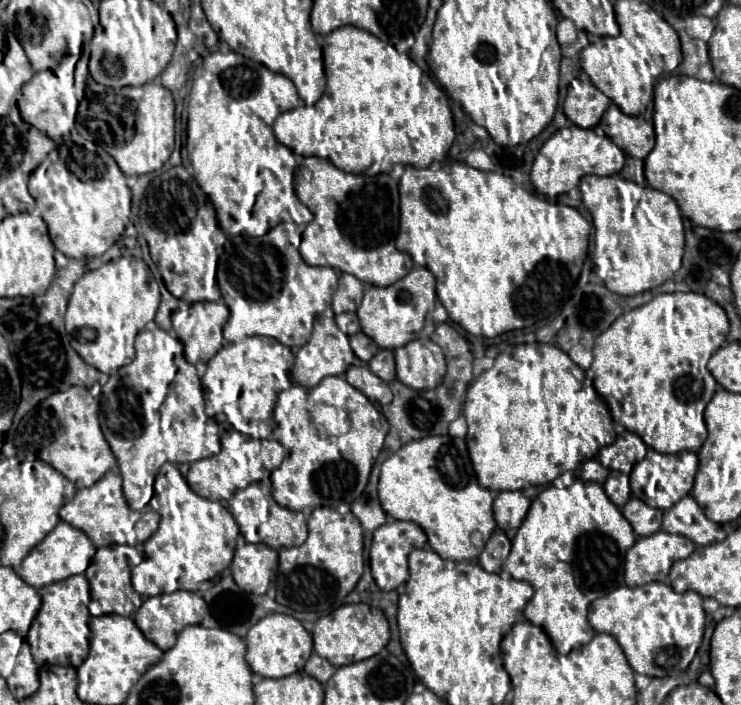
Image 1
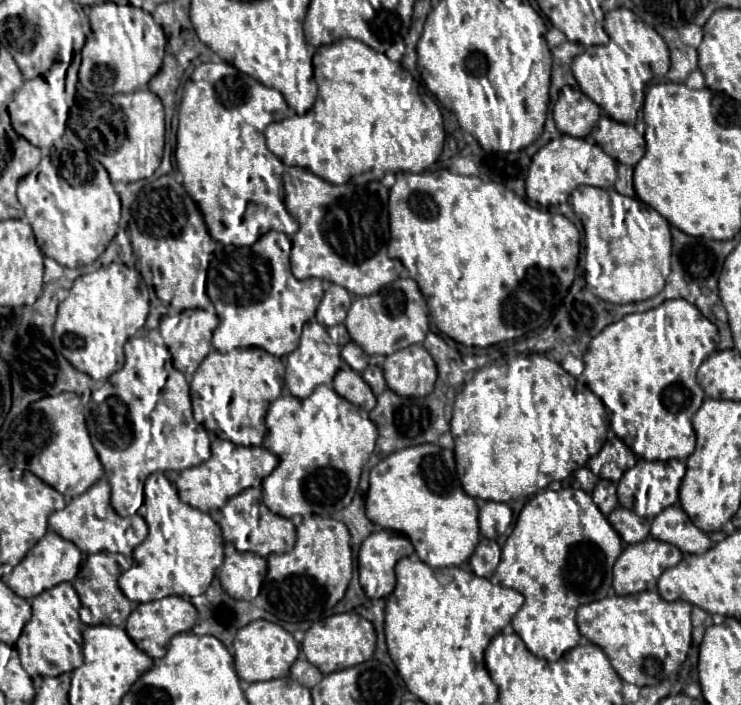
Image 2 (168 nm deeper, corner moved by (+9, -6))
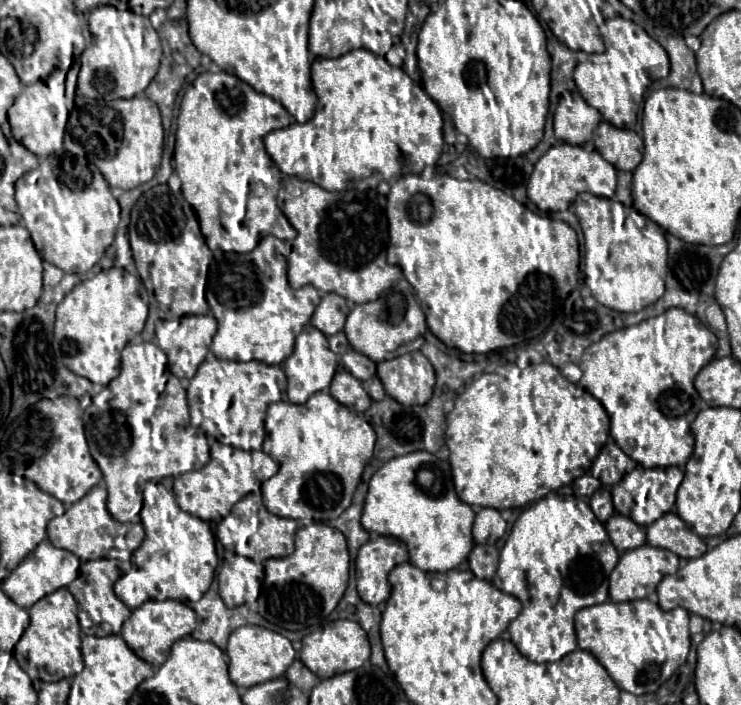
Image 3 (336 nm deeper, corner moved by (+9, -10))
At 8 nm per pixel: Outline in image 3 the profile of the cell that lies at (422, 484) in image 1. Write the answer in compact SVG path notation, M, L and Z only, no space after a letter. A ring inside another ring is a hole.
M426 450L388 460L370 480L362 526L368 532L394 536L408 546L410 562L424 572L458 568L474 548L474 512L454 492L450 464Z

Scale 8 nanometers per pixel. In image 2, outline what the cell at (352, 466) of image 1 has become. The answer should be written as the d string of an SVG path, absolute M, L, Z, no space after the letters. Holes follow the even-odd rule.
M318 386L310 398L302 400L286 394L274 400L266 414L266 428L268 432L264 436L264 448L274 452L274 456L278 456L280 460L278 468L262 480L264 504L274 514L286 518L292 518L296 514L318 514L330 518L346 504L350 504L360 480L362 466L374 451L374 444L378 438L377 427L368 418L368 412L340 398L330 386Z

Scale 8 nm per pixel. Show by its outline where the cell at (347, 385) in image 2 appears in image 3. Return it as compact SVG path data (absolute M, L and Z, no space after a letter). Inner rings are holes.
M336 372L332 384L330 384L330 394L344 406L348 406L352 412L366 412L372 404L370 396L364 392L362 384L350 374L350 372Z

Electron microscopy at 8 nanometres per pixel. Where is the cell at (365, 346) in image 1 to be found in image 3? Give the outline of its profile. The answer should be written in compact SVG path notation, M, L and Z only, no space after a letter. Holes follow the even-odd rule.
M350 350L342 356L342 366L358 380L368 380L376 372L374 362L356 350Z

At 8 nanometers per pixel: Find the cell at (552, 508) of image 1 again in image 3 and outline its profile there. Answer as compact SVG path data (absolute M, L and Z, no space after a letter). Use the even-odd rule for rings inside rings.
M550 492L532 502L514 522L492 580L498 590L522 602L520 616L508 628L520 654L532 662L556 662L574 652L578 648L574 616L582 608L608 600L610 572L616 562L618 550L582 498Z

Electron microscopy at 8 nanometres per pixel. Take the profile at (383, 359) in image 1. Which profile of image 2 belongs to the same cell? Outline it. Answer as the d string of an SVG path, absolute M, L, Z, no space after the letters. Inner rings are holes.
M370 364L370 366L362 372L362 378L366 380L366 384L372 388L372 392L374 392L376 396L378 396L378 394L382 394L382 392L386 390L386 380L384 380L382 370L380 370L378 366Z

